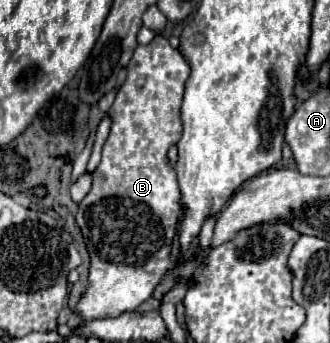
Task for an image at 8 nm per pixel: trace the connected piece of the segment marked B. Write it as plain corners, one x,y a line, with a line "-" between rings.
156,36
150,44
136,46
128,64
128,78
118,90
116,100
108,112
112,116
110,136
104,142
102,160
94,170
92,188
80,202
76,214
76,224
82,230
90,254
88,286
76,302
76,312
86,322
98,318
116,318
122,312
136,310
152,296
162,274
172,266
170,252
174,246
176,222
180,214
180,188
174,176
174,168
168,166
166,152
182,136
180,104
188,76
188,60
176,48
172,48
164,36

